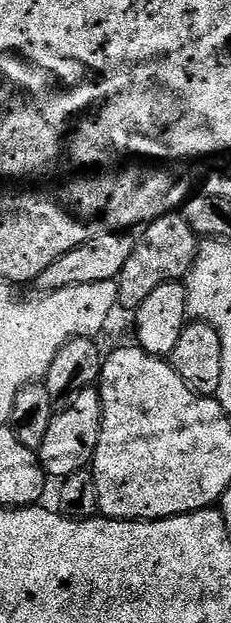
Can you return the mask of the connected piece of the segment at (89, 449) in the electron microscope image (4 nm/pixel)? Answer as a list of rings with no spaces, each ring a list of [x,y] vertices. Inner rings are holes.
[[[96,386],[88,387],[76,392],[68,400],[69,407],[65,407],[54,414],[51,426],[47,431],[47,438],[43,441],[39,452],[41,468],[45,470],[50,480],[63,481],[75,473],[86,470],[92,464],[95,457],[95,449],[99,446],[99,435],[101,433],[101,422],[103,421],[103,405],[101,404],[101,392]]]

